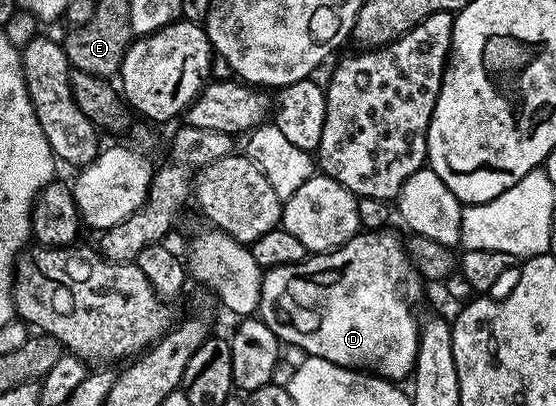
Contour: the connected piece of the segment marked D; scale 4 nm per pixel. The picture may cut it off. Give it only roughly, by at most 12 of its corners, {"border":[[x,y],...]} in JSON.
{"border":[[388,228],[264,270],[278,341],[404,382],[423,278]]}

